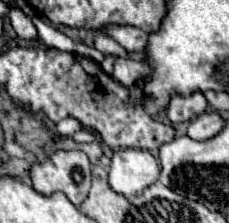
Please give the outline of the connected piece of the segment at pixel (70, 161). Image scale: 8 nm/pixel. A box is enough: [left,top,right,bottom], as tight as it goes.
[33,150,91,206]

